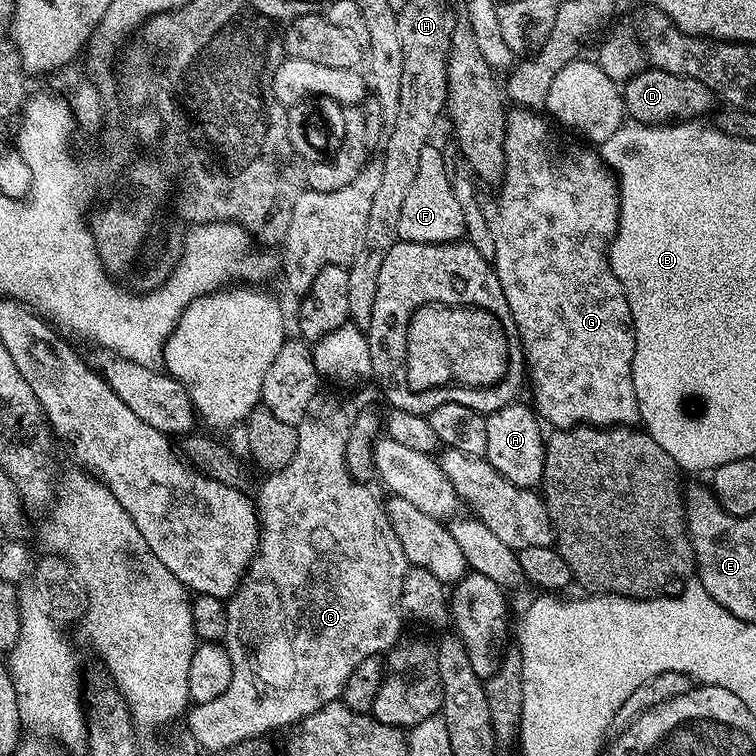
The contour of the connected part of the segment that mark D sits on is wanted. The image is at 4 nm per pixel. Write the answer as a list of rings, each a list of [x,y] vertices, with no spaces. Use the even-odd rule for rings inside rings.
[[[651,66],[627,80],[622,85],[622,91],[627,115],[637,124],[679,124],[682,120],[707,117],[704,115],[713,111],[714,94],[709,88],[702,86],[698,78],[670,74]]]

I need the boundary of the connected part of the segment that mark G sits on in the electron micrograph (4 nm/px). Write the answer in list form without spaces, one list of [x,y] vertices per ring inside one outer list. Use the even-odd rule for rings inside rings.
[[[517,107],[515,110],[507,113],[508,125],[506,126],[506,142],[504,149],[506,150],[506,162],[504,163],[504,178],[499,185],[500,197],[496,200],[496,209],[490,212],[488,216],[488,225],[494,234],[494,250],[496,255],[494,257],[494,267],[498,274],[498,282],[502,282],[502,294],[506,294],[506,302],[510,306],[510,314],[516,323],[516,333],[520,336],[520,344],[524,347],[524,358],[526,361],[526,376],[530,381],[530,388],[532,384],[532,396],[536,399],[534,403],[535,409],[538,411],[538,416],[545,425],[553,424],[553,429],[559,430],[562,428],[575,428],[577,424],[590,424],[597,428],[614,428],[617,426],[636,426],[641,423],[640,407],[638,406],[638,398],[634,394],[634,382],[632,381],[632,363],[634,362],[634,350],[636,349],[636,335],[632,329],[632,315],[630,314],[630,306],[628,299],[624,293],[623,286],[618,282],[618,278],[612,272],[611,266],[608,265],[608,245],[612,243],[612,239],[616,237],[618,230],[618,222],[620,221],[620,186],[617,177],[614,175],[613,169],[609,168],[604,163],[599,151],[588,148],[583,148],[580,144],[571,144],[568,140],[563,140],[560,136],[555,136],[552,133],[552,128],[546,121],[540,117],[541,113],[536,110],[529,110],[527,108]]]

